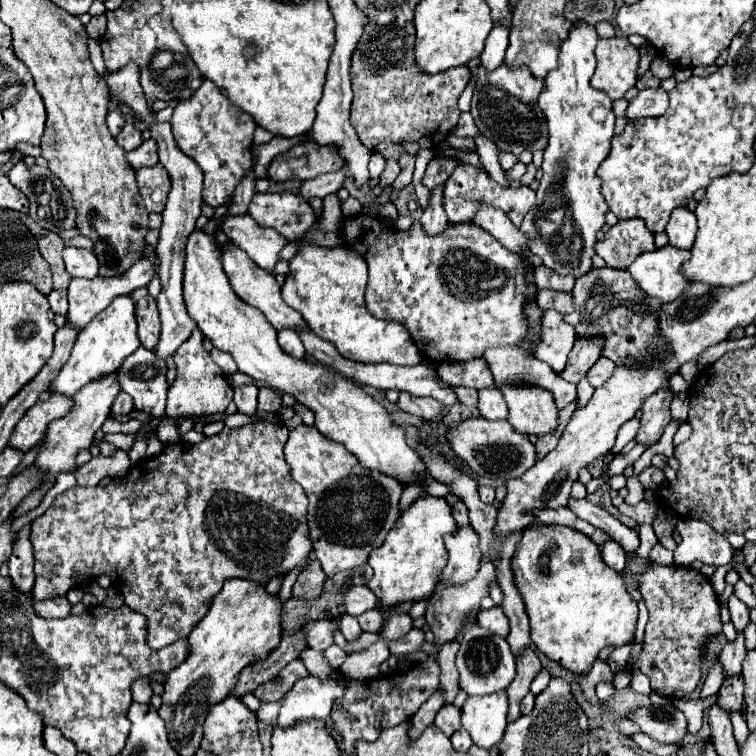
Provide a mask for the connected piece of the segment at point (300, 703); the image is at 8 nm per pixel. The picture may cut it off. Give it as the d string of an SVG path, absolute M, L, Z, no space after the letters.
M307 676L297 680L297 684L289 690L289 694L283 700L261 704L257 716L269 726L293 726L299 720L327 718L331 714L333 700L343 696L343 692L343 682L321 682L315 676Z

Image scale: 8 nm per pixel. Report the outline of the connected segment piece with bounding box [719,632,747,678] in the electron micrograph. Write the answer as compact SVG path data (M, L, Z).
M743 632L737 634L737 640L735 642L727 642L723 652L721 652L721 666L723 666L723 674L725 678L729 676L735 676L741 672L741 662L745 658L747 650L745 650L745 638L743 638Z

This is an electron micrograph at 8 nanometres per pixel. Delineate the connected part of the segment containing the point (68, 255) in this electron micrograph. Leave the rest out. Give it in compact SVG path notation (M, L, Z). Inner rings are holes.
M65 248L63 262L65 262L65 270L73 278L93 278L97 276L97 270L99 270L95 254L83 248Z

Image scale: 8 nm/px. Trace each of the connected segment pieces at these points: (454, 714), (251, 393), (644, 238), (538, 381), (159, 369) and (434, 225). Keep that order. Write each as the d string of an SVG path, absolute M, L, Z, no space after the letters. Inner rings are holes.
M453 704L449 706L443 706L439 712L437 712L437 718L433 722L445 736L453 736L459 728L461 728L461 710Z
M249 384L249 386L237 386L235 388L235 404L239 408L239 412L253 416L257 412L257 386Z
M631 218L611 226L605 234L605 240L597 242L595 250L609 268L627 270L631 260L643 252L655 250L655 244L653 234L647 230L643 220Z
M495 346L495 348L489 348L489 350L485 350L483 360L487 360L487 366L489 366L497 386L499 384L533 384L533 386L539 386L539 388L547 388L553 394L555 404L557 404L559 410L563 410L565 406L569 406L571 402L577 400L575 384L569 384L563 378L559 378L545 362L537 360L533 354L527 354L521 346Z
M139 346L137 352L123 360L117 372L117 380L121 390L133 398L135 410L163 418L167 398L165 374L167 364L163 364L163 360L155 360L151 350Z
M441 186L431 192L429 208L423 210L423 216L419 220L419 224L427 232L427 236L437 236L437 234L441 234L449 226L447 214L443 212L443 196L441 194L443 194Z

